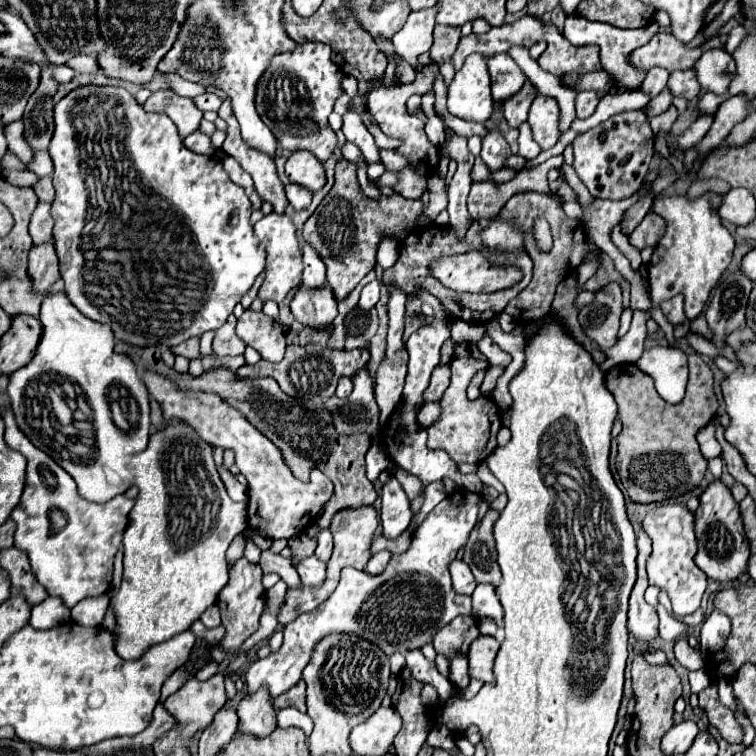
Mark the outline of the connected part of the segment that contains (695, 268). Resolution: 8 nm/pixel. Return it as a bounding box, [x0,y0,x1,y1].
[648,194,734,320]

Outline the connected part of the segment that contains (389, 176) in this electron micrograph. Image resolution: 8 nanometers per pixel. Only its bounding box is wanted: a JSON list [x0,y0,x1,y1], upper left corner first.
[368,170,398,188]

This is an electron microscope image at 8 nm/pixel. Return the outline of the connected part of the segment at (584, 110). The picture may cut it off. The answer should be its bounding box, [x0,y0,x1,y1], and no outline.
[576,92,600,118]

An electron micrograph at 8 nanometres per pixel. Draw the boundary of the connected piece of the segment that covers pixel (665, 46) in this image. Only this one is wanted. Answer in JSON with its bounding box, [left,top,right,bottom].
[630,32,704,72]

